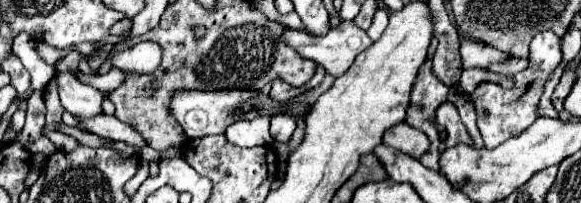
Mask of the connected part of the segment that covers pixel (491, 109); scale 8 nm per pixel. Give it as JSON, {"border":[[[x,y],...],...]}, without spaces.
{"border":[[[541,33],[535,35],[529,47],[529,65],[527,69],[515,73],[513,87],[503,89],[499,83],[481,83],[473,91],[473,103],[477,111],[477,127],[481,131],[484,146],[493,149],[499,144],[507,141],[509,137],[519,135],[523,129],[527,129],[535,119],[537,119],[537,103],[543,93],[543,85],[549,77],[549,73],[561,63],[561,37],[555,33]]]}

